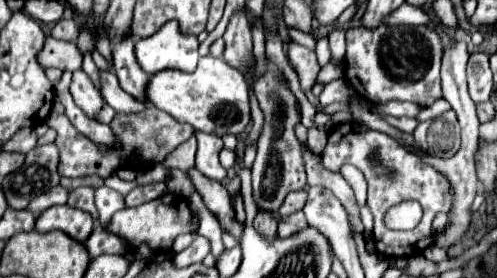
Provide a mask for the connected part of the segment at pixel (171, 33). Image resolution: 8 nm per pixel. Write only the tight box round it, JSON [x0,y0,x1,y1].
[136,21,200,75]

